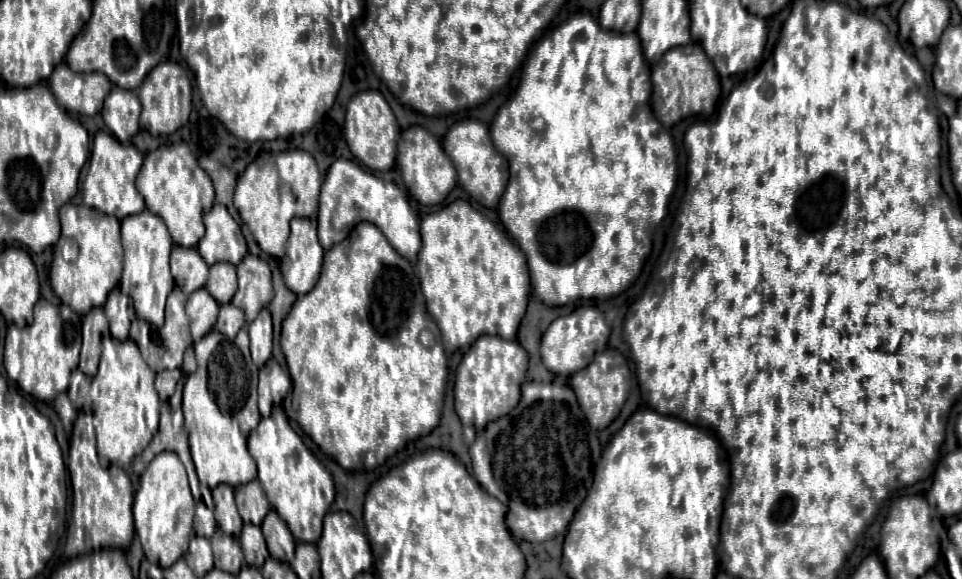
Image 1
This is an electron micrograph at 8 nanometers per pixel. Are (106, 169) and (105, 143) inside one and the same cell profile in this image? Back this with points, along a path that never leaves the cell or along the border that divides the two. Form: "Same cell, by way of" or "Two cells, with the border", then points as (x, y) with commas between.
Same cell, by way of (105, 169)

